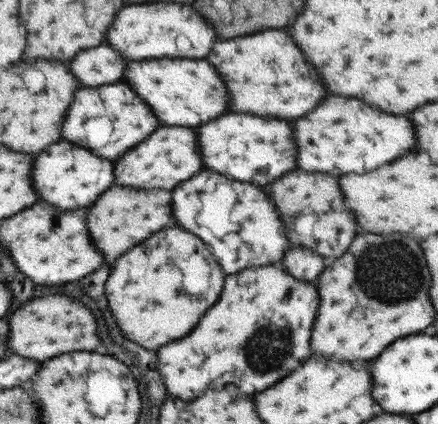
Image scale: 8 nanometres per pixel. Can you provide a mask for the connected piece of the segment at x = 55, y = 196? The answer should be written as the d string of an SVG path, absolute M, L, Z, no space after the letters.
M68 140L60 141L36 155L34 183L40 193L38 201L46 201L50 205L56 205L58 209L86 207L114 185L114 160L96 156L90 150L76 147L76 144Z

